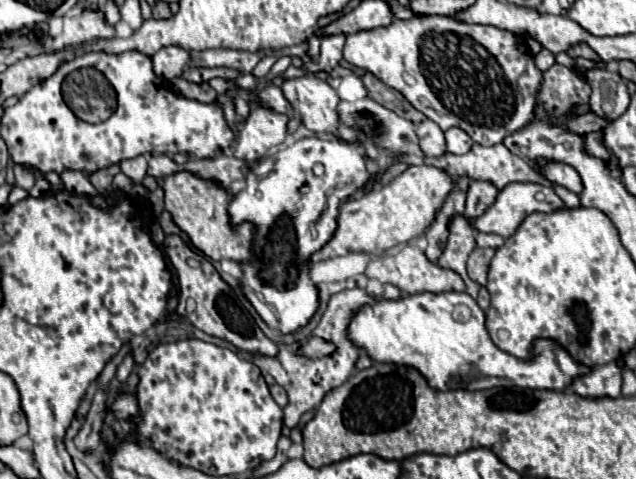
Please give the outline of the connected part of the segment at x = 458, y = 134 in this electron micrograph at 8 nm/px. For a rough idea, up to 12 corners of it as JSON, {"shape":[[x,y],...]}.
{"shape":[[462,128],[446,130],[448,152],[466,154],[474,140]]}

